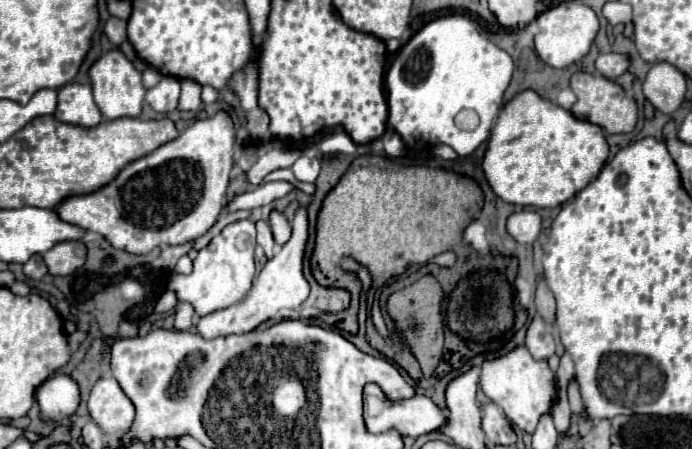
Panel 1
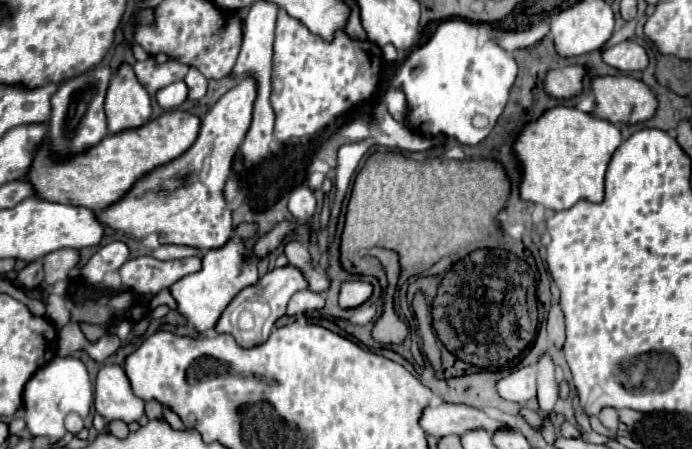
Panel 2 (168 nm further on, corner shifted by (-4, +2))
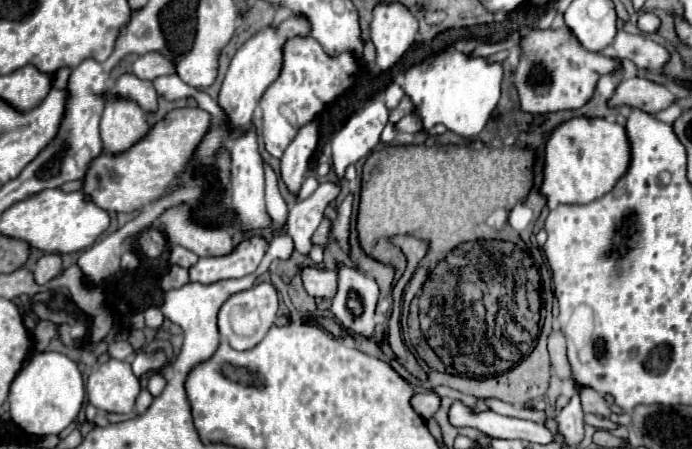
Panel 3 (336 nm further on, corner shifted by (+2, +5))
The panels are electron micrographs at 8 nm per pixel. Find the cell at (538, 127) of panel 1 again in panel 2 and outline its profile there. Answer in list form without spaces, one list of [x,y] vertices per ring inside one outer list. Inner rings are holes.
[[[554,106],[546,110],[540,118],[526,122],[512,144],[522,164],[520,198],[550,210],[572,208],[582,198],[600,202],[604,198],[606,166],[620,142],[620,130],[608,120],[584,114],[572,106]]]

